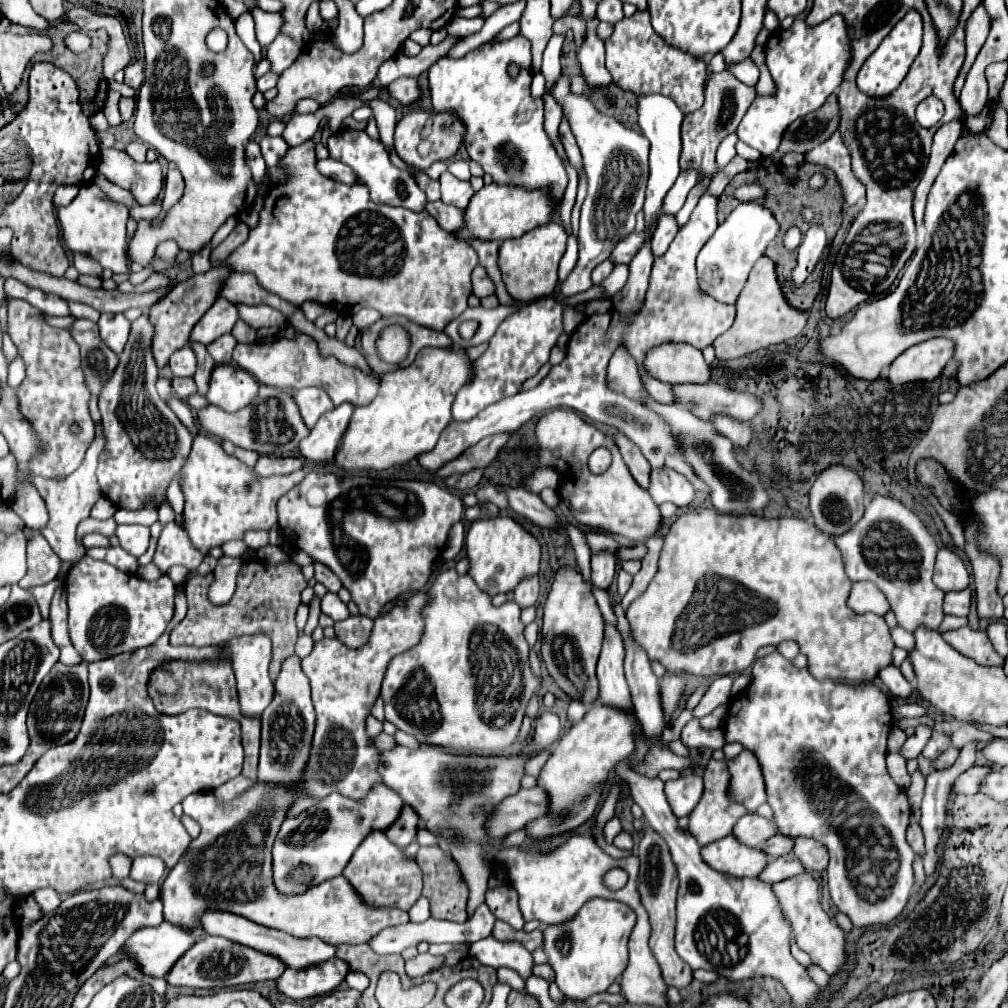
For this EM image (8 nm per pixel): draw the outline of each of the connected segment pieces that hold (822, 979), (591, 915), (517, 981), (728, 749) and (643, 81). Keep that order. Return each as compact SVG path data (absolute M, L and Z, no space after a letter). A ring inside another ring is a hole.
M810 966L808 968L810 978L820 986L820 988L828 988L830 986L830 976L824 974L824 970L818 970L818 966Z
M594 898L586 902L580 914L564 926L544 928L544 952L556 974L556 984L564 996L588 998L606 992L608 986L624 972L628 962L628 936L636 914L622 902Z
M498 968L498 982L506 982L510 984L516 992L526 992L526 986L524 986L524 980L514 972L514 970L508 970L508 968Z
M726 744L722 750L724 750L724 758L730 760L728 762L730 800L742 804L748 812L756 812L756 808L766 802L764 780L756 756L752 756L752 752L748 750L742 750L742 746L738 744Z
M636 12L630 18L622 18L614 24L612 36L606 44L606 68L610 70L614 84L620 90L628 90L634 96L640 94L662 94L672 98L684 114L698 110L704 104L704 80L706 80L706 64L694 62L688 54L680 54L680 50L672 50L672 46L664 46L662 38L656 36L650 24L648 12Z

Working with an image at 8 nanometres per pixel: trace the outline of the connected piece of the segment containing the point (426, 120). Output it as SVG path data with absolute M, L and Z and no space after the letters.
M410 110L406 116L402 116L402 120L396 124L396 134L394 134L394 142L396 142L396 154L406 162L412 164L420 170L430 168L434 162L442 162L442 160L450 160L456 156L460 144L464 144L464 136L466 130L458 116L454 116L454 112L446 110L446 112L436 112L436 110Z

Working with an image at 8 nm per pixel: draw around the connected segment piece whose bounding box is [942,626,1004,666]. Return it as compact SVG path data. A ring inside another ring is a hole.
M964 626L964 628L958 628L958 630L948 630L948 632L942 632L942 638L952 646L956 648L960 654L976 660L978 664L986 664L986 666L1002 666L1004 658L1000 658L986 632L982 630L972 630L970 626Z

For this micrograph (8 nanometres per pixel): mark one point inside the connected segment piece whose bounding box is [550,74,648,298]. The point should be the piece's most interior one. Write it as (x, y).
(615, 157)

